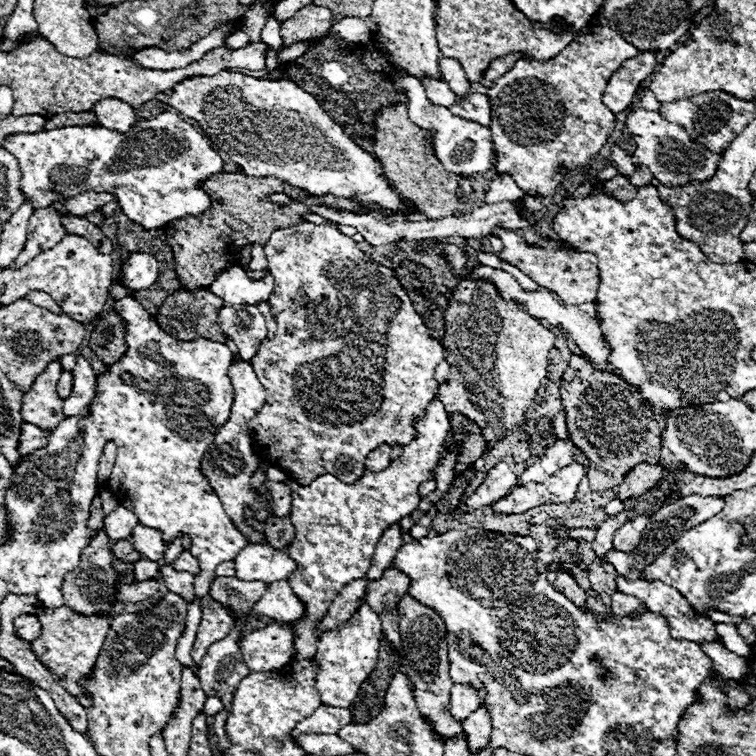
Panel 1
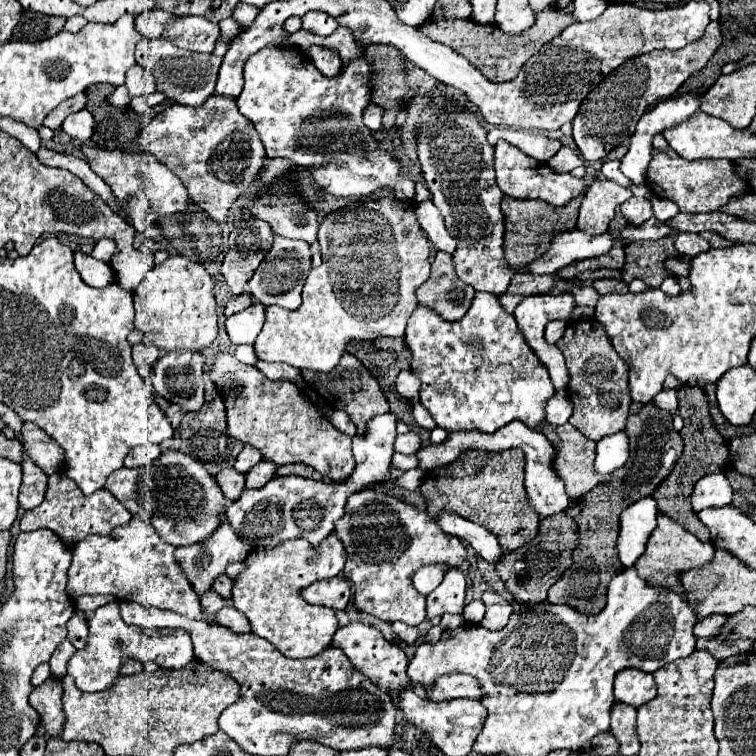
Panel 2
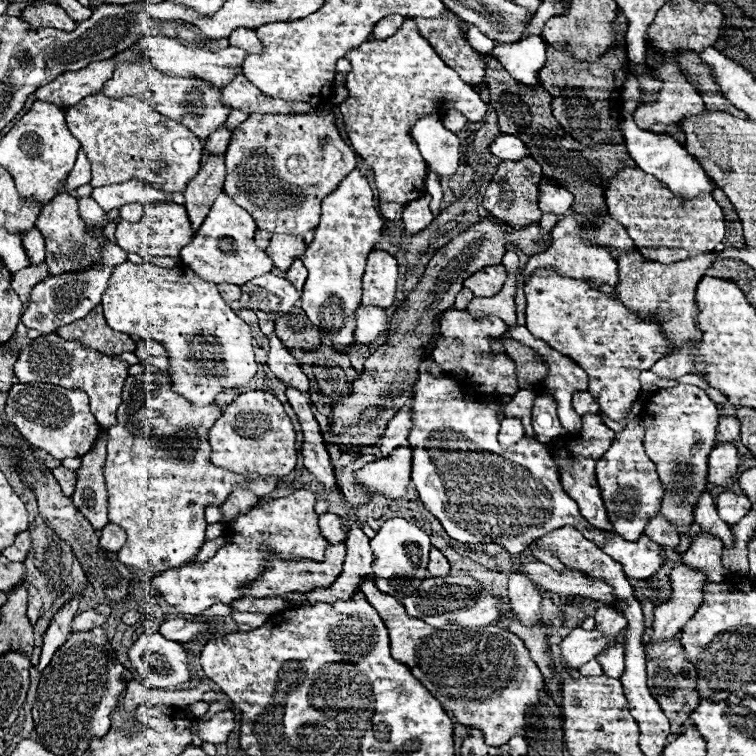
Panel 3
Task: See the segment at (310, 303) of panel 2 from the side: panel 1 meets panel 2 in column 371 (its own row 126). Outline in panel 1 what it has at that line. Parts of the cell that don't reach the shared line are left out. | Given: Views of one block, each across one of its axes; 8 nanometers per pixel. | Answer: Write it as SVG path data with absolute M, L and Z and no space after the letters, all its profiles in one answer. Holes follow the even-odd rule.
M222 70L214 76L186 78L178 82L172 90L174 92L168 104L176 108L180 114L194 118L200 124L200 128L206 132L206 136L220 150L224 150L230 156L230 160L242 168L244 174L258 178L276 176L294 188L306 190L312 196L332 194L336 198L354 198L364 204L376 204L380 206L380 210L376 210L374 216L384 222L392 222L394 216L402 216L402 218L408 216L406 204L400 198L400 192L394 188L394 184L384 176L382 164L370 154L366 154L358 144L350 142L346 134L336 134L340 126L322 110L322 106L316 102L312 94L304 92L294 82L264 80L240 72Z

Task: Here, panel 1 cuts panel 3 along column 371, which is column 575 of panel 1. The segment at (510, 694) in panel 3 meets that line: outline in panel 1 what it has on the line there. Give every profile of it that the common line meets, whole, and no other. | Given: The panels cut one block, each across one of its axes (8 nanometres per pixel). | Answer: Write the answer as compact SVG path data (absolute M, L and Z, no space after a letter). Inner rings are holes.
M556 572L554 588L558 588L560 592L564 592L566 596L570 596L570 600L574 600L574 604L586 608L586 598L588 598L588 594L578 586L578 582L574 580L574 576L570 576L568 572Z

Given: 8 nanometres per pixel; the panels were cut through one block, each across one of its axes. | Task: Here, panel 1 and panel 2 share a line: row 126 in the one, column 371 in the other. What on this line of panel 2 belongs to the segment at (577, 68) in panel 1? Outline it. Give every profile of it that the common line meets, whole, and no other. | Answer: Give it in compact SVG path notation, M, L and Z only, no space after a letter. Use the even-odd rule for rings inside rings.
M362 490L348 498L346 514L336 522L336 534L344 542L346 548L346 566L344 576L354 586L354 606L362 612L374 614L386 622L404 622L410 626L418 626L426 620L426 598L414 590L412 574L434 562L448 562L450 566L460 566L466 558L466 548L460 538L446 534L436 520L432 520L426 512L418 510L414 504L408 504L396 496L376 490Z

